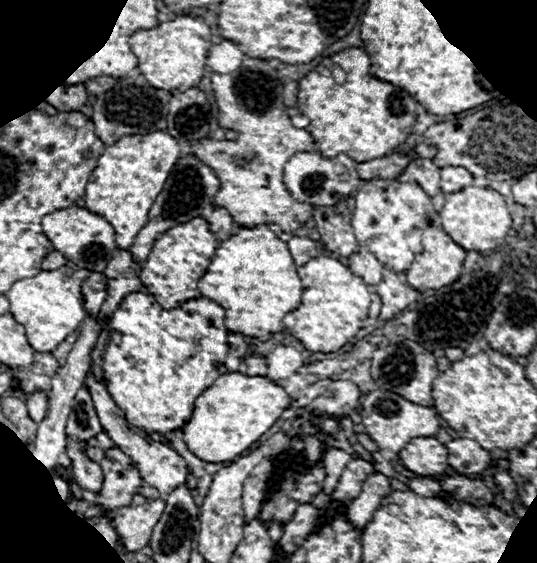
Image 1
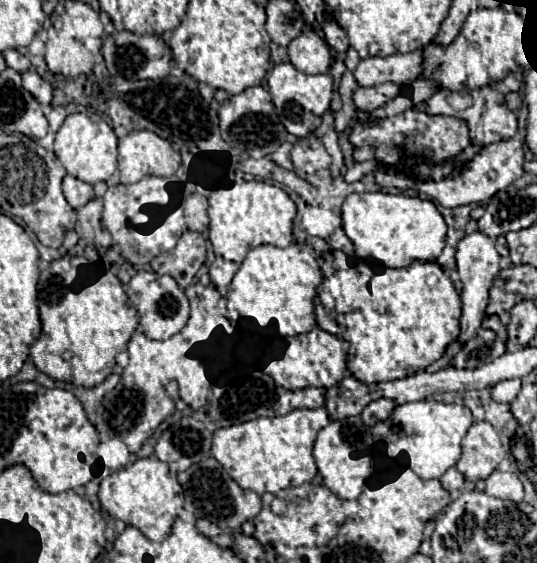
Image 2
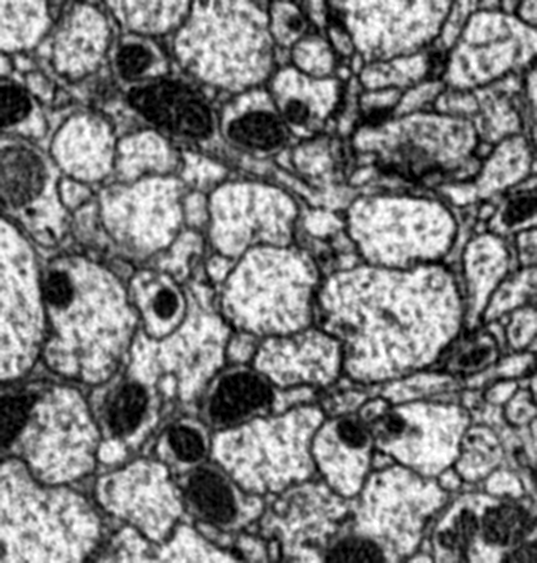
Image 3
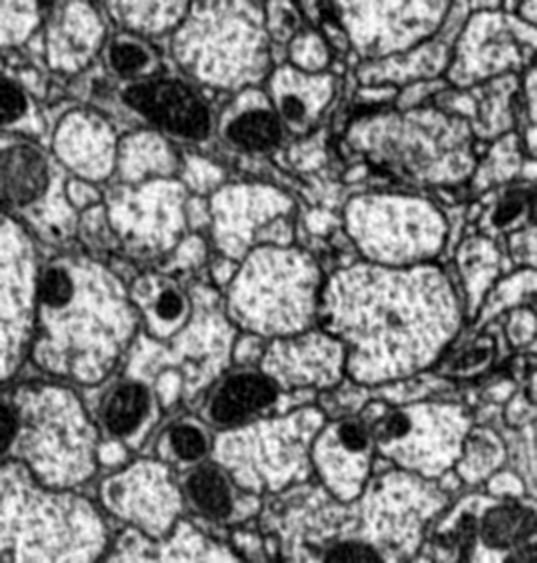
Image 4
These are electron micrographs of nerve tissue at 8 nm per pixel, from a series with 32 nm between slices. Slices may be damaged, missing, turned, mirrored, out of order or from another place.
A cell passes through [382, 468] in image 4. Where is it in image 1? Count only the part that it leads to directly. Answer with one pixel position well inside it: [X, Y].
[52, 261]

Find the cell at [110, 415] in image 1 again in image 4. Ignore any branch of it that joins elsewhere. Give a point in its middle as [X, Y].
[478, 260]

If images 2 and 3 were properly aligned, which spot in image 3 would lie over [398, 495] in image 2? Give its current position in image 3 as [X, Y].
[398, 492]

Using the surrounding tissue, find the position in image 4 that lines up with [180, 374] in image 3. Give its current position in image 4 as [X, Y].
[184, 375]

